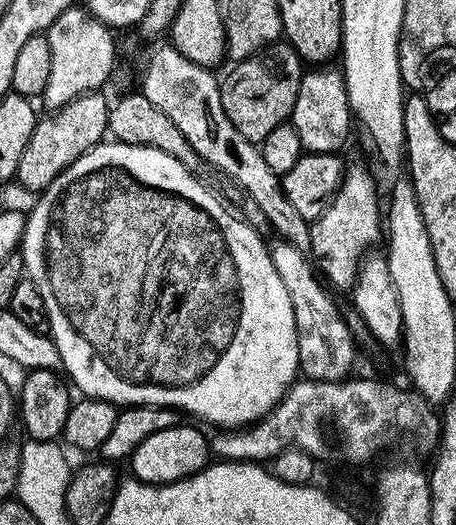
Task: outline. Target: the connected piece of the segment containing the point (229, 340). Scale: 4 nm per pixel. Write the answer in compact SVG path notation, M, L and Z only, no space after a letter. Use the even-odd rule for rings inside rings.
M112 139L106 140L104 143L95 146L93 149L88 149L86 153L79 159L75 159L75 163L71 163L71 167L67 167L62 171L57 178L52 181L48 187L41 190L37 201L33 205L33 210L28 210L25 219L25 234L21 236L19 252L25 261L25 272L28 280L35 283L35 287L39 287L39 295L43 295L43 303L45 310L49 316L49 333L52 336L55 347L61 356L61 369L67 374L68 380L74 386L78 385L80 391L86 397L98 397L104 401L111 401L118 407L128 407L130 405L165 405L169 409L175 409L182 414L190 413L193 417L202 417L205 421L210 421L211 424L217 425L222 430L228 431L238 427L252 425L261 417L266 417L271 410L281 402L283 395L289 390L290 385L298 380L299 370L299 347L297 346L297 333L295 325L295 314L292 311L290 296L287 295L287 290L283 287L283 282L279 279L279 274L275 271L275 264L272 262L272 256L269 254L270 246L264 241L261 242L261 237L256 228L250 225L248 221L240 216L232 217L228 213L230 210L223 204L222 198L216 192L209 190L210 186L204 181L200 181L197 177L193 177L187 167L183 167L183 163L179 163L179 159L171 159L171 155L167 155L163 151L159 151L155 147L147 147L146 145L124 145L121 141Z

